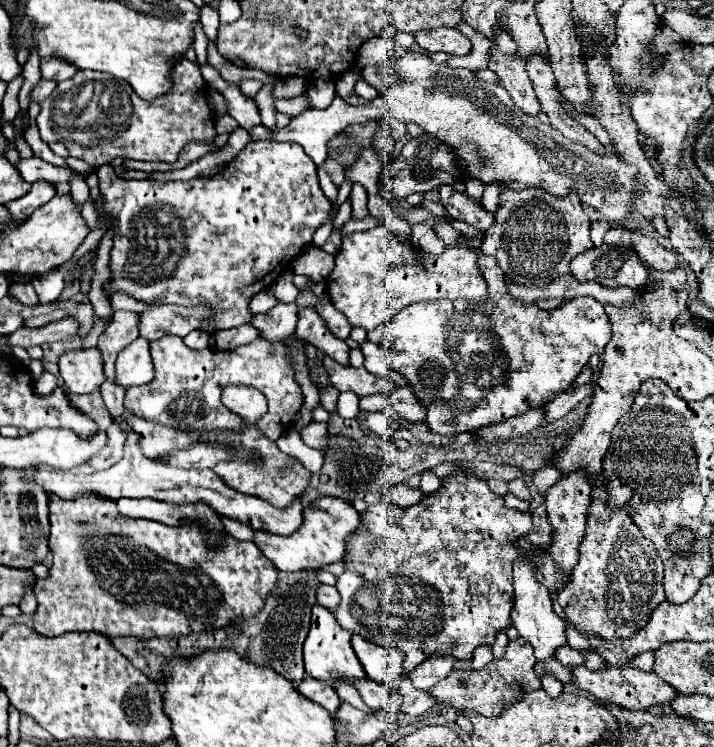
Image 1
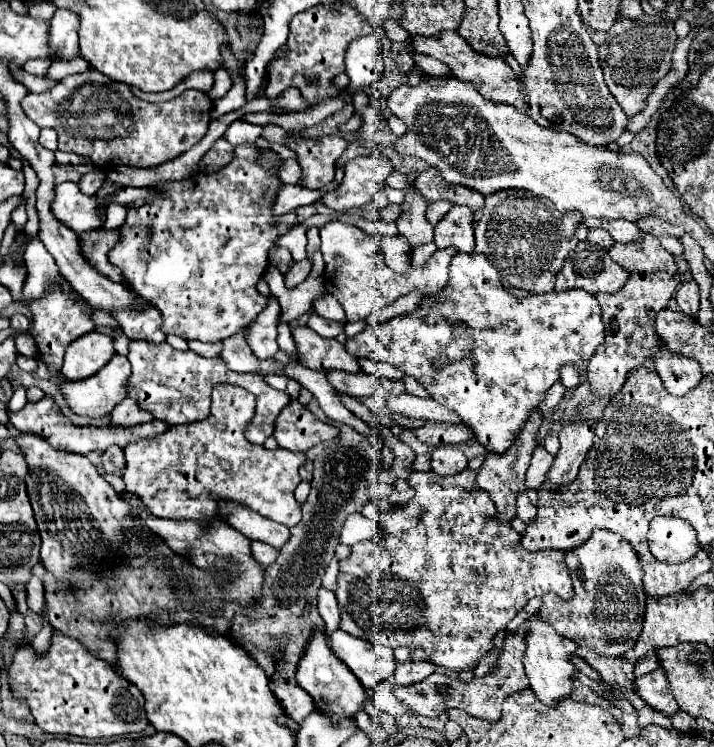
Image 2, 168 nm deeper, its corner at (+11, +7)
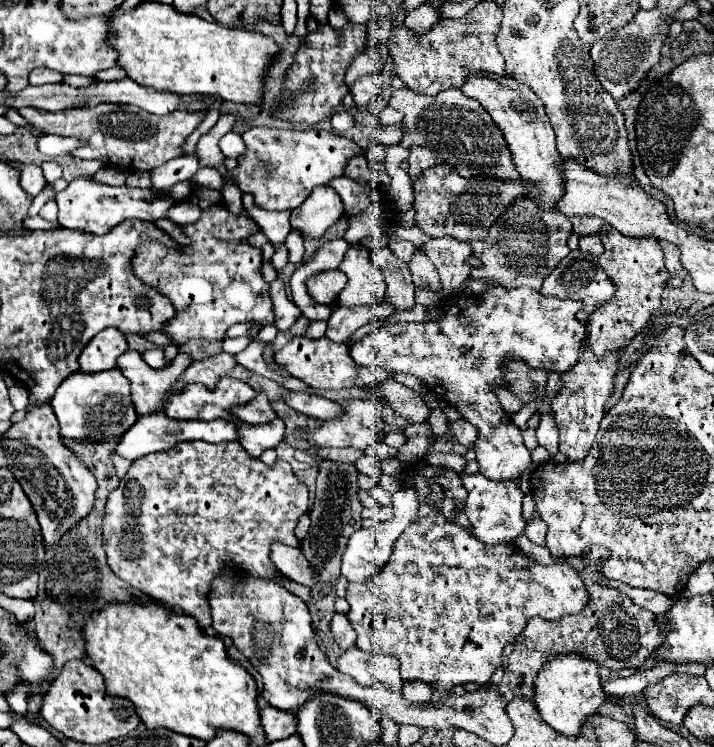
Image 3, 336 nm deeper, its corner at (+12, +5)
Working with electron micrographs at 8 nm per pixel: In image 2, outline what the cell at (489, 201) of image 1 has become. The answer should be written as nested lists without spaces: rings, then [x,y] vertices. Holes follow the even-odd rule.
[[[453,206],[441,222],[435,226],[435,246],[437,250],[455,248],[459,252],[473,252],[473,214],[467,206]]]

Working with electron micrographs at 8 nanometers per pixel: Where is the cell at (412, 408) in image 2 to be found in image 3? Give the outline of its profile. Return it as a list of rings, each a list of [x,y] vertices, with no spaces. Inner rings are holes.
[[[462,418],[450,422],[450,432],[466,448],[472,448],[472,444],[474,444],[474,440],[478,436],[478,430],[472,424],[468,424],[466,420],[462,420]]]

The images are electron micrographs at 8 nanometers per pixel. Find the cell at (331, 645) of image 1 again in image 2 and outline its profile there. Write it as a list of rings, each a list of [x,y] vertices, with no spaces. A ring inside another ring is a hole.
[[[313,634],[309,640],[309,646],[305,650],[305,656],[299,662],[299,670],[295,676],[297,684],[313,698],[315,710],[331,716],[335,722],[343,718],[355,718],[359,710],[363,710],[365,704],[365,686],[353,676],[353,672],[345,670],[337,658],[333,658],[333,652],[329,650],[329,636],[327,634]]]

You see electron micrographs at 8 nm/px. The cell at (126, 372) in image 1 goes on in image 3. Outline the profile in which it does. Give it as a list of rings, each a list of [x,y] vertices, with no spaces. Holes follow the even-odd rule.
[[[120,368],[96,372],[96,376],[88,376],[82,372],[68,376],[68,380],[58,386],[52,398],[52,408],[58,416],[60,434],[64,438],[90,438],[94,442],[110,440],[114,436],[122,436],[136,422],[134,404],[130,400],[130,384]]]

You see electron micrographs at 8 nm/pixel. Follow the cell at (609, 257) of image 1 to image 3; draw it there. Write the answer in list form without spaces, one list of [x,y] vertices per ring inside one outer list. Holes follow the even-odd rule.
[[[572,250],[554,270],[552,274],[544,280],[540,294],[542,296],[554,296],[558,300],[582,300],[584,302],[584,310],[578,312],[578,318],[582,322],[588,320],[588,316],[598,308],[598,304],[608,302],[616,292],[616,286],[612,284],[612,280],[608,280],[608,276],[604,276],[598,258],[592,256],[584,256],[584,252],[580,250]]]

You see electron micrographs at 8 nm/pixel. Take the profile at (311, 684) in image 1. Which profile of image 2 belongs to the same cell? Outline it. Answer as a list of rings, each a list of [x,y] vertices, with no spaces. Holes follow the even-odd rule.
[[[278,672],[273,674],[270,682],[273,681],[274,684],[271,684],[269,688],[275,694],[275,698],[279,700],[283,712],[287,714],[287,718],[291,718],[297,724],[301,724],[305,720],[305,716],[313,712],[313,700],[297,684],[289,684],[289,682],[286,682]]]

